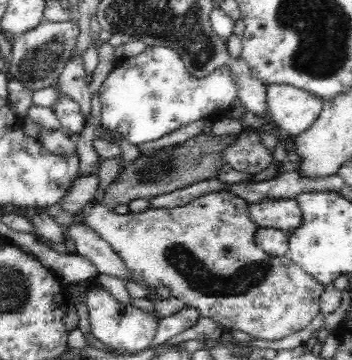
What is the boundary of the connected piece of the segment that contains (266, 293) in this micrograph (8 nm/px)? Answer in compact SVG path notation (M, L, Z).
M217 191L214 193L208 193L200 197L195 197L192 201L187 201L185 205L179 205L172 209L157 208L147 209L144 212L139 213L127 213L127 214L115 214L111 210L110 206L99 205L94 201L89 202L82 209L79 209L79 215L83 215L85 218L85 225L92 227L119 255L120 259L124 261L124 265L132 277L138 277L139 280L152 285L153 287L160 287L165 285L171 289L171 295L181 299L185 306L195 307L199 309L200 315L203 317L211 317L213 321L220 323L220 326L224 331L243 331L243 333L249 333L251 337L257 339L265 339L265 341L279 341L295 331L301 331L311 323L312 319L320 313L320 297L323 290L326 288L323 284L319 284L319 281L312 278L295 262L291 261L291 258L287 256L275 257L271 254L265 253L261 247L256 244L255 234L260 228L250 216L250 212L247 212L247 205L249 202L244 201L243 198L237 197L229 193L228 191Z

